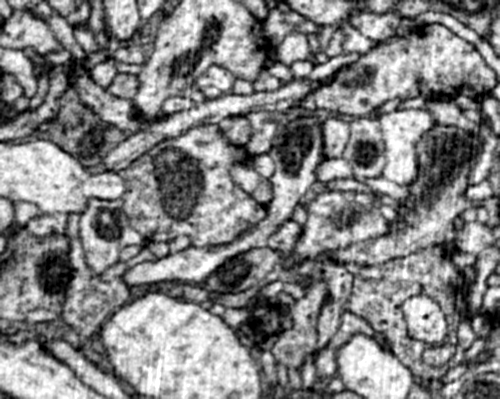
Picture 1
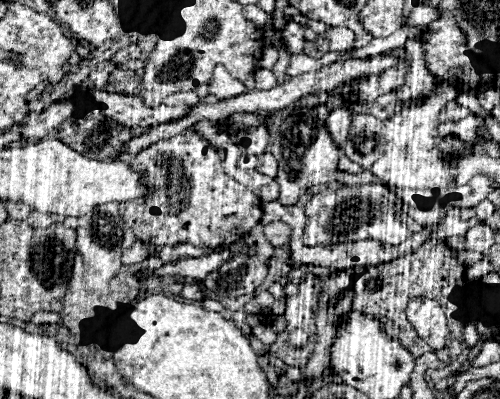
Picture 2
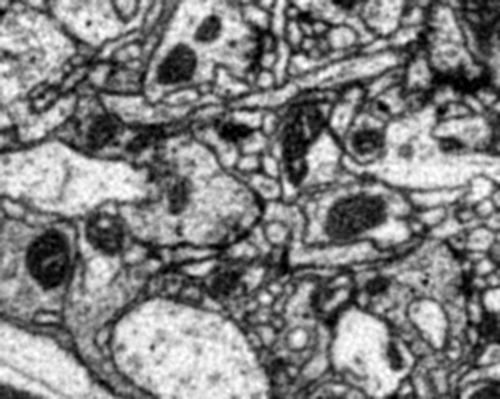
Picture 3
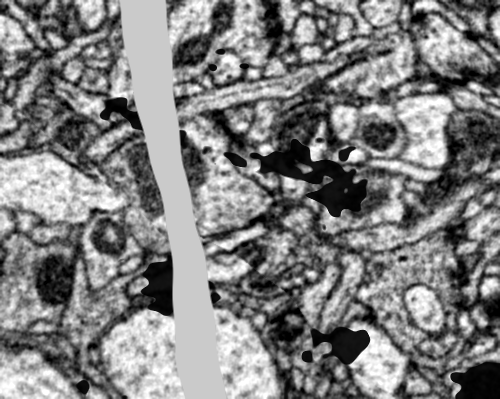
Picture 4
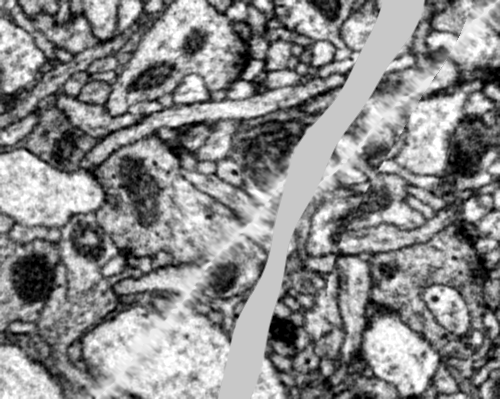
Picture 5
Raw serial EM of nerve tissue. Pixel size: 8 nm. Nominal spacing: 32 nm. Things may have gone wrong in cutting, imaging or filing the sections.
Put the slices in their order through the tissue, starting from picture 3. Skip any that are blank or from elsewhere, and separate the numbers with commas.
3, 2, 5, 4, 1

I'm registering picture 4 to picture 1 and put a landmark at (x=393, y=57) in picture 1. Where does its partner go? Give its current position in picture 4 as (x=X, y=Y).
(x=395, y=45)

